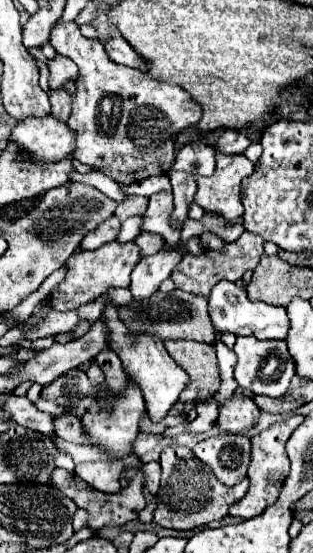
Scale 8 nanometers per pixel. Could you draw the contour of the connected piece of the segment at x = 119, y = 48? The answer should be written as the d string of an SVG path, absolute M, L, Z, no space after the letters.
M113 37L105 43L105 49L107 49L107 55L115 61L115 63L121 63L121 65L127 65L127 67L133 67L133 69L139 69L139 71L147 71L147 61L143 57L139 57L139 53L133 51L133 47L123 39L123 37Z

